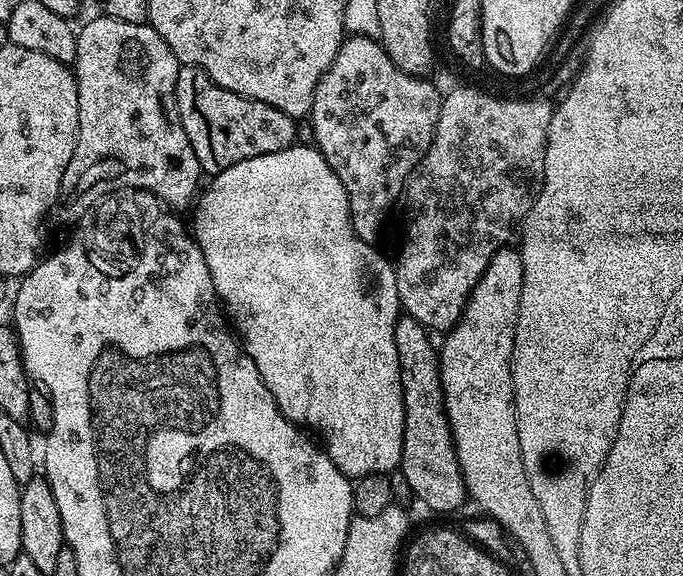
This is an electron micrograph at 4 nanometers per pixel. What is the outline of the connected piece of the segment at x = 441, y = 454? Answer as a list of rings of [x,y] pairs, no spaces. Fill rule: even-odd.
[[[401,315],[395,324],[395,345],[398,351],[403,386],[404,430],[400,475],[407,486],[430,509],[450,512],[467,501],[467,488],[452,444],[452,431],[444,412],[444,391],[441,388],[439,353],[433,337],[413,316]]]

